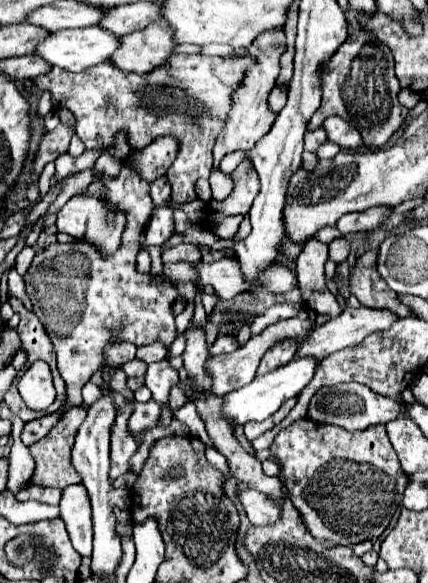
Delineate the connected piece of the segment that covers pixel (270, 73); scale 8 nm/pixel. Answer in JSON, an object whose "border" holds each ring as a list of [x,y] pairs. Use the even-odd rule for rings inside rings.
{"border":[[[268,30],[268,32],[262,32],[254,44],[246,50],[246,54],[252,54],[254,58],[258,58],[258,64],[254,68],[248,70],[244,82],[242,82],[242,88],[238,90],[238,94],[234,96],[234,106],[230,110],[230,116],[226,120],[226,126],[224,130],[220,132],[218,140],[216,140],[216,146],[214,146],[214,170],[220,170],[220,162],[226,154],[234,152],[234,150],[250,150],[268,130],[270,126],[274,124],[274,118],[276,114],[272,114],[266,106],[266,100],[268,100],[268,94],[270,90],[274,88],[274,80],[280,72],[280,54],[286,50],[286,36],[284,36],[284,30]]]}

